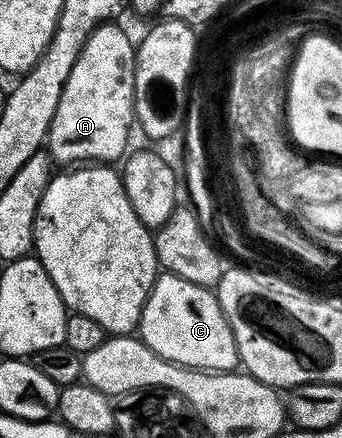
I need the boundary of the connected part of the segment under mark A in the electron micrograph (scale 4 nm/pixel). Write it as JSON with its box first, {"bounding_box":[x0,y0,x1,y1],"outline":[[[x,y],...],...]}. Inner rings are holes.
{"bounding_box":[44,21,136,165],"outline":[[[114,21],[102,23],[95,31],[92,32],[92,34],[90,34],[88,41],[84,45],[84,49],[80,53],[80,57],[76,61],[76,65],[72,65],[72,73],[68,73],[68,81],[60,93],[60,105],[56,105],[56,117],[52,117],[50,133],[46,136],[46,142],[44,144],[45,150],[48,152],[51,160],[53,160],[55,164],[66,163],[62,165],[78,165],[83,161],[93,161],[98,165],[114,165],[127,154],[128,146],[126,147],[126,142],[130,139],[130,126],[133,128],[136,123],[134,114],[134,64],[136,43],[134,39],[132,41],[128,36],[126,36],[124,28],[117,27],[116,24],[117,22]]]}

